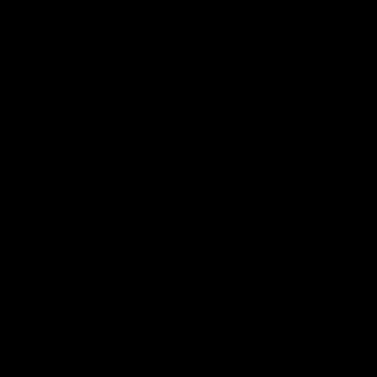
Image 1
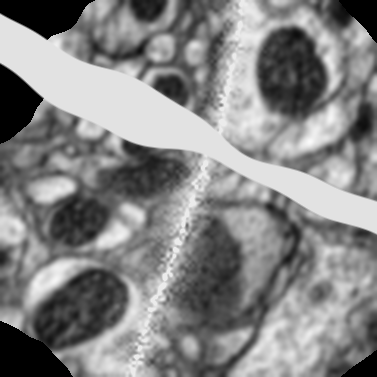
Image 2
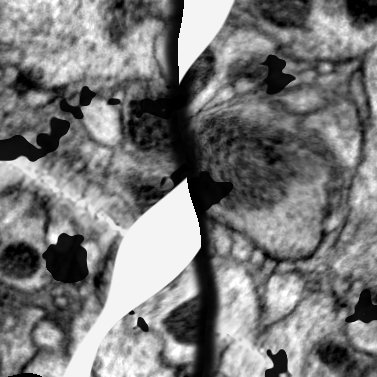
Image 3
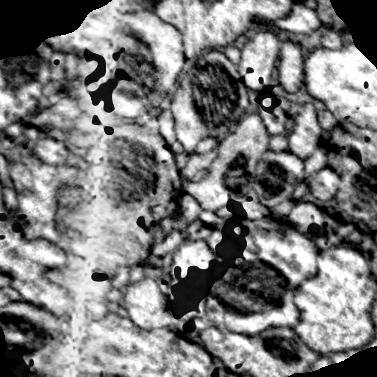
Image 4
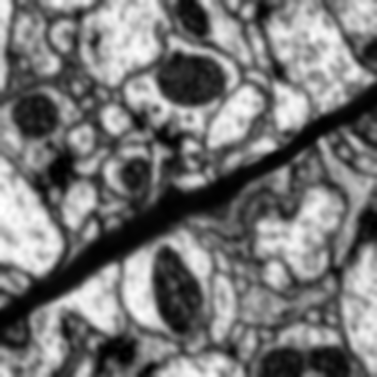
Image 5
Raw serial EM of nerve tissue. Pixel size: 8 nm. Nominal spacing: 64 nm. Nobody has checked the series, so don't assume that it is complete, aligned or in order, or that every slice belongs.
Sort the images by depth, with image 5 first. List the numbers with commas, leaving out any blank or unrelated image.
5, 4, 3, 2

